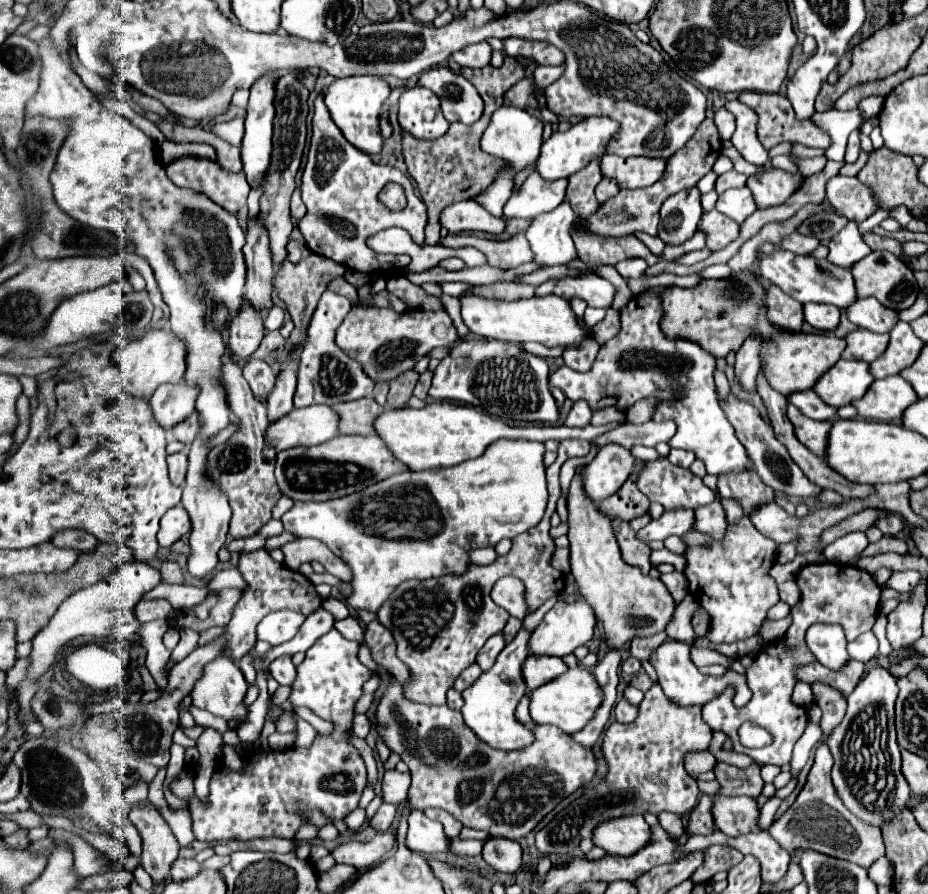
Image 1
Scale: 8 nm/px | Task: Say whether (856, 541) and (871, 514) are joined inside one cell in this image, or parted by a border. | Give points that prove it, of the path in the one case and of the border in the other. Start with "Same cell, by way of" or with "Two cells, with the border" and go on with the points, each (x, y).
Two cells, with the border (822, 551), (825, 551), (825, 548), (835, 540), (851, 532), (864, 531)

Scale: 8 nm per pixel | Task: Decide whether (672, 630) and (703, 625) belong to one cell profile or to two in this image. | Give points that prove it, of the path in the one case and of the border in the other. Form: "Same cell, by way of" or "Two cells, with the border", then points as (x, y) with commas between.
Two cells, with the border (700, 608), (694, 613), (691, 622), (693, 630), (695, 630), (696, 632), (696, 635), (700, 637)

